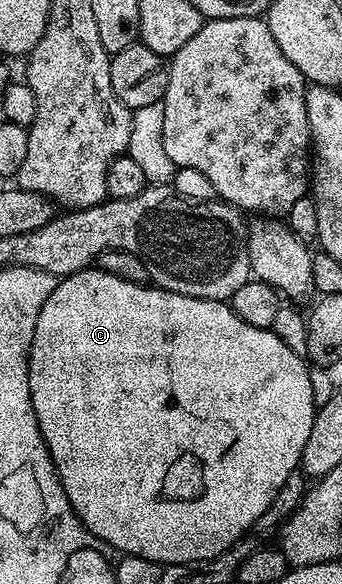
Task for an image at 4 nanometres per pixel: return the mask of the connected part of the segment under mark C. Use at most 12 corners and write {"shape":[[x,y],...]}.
{"shape":[[93,266],[28,351],[87,532],[167,566],[300,468],[310,364]]}

